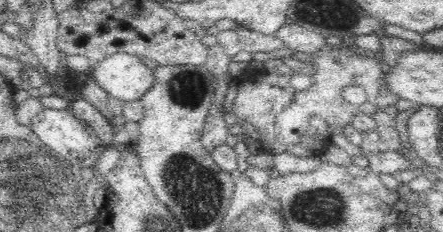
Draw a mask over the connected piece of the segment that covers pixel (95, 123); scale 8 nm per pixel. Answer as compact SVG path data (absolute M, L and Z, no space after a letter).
M81 97L69 102L68 110L87 125L101 145L111 145L109 141L113 136L113 126L108 123L106 117L91 102Z

